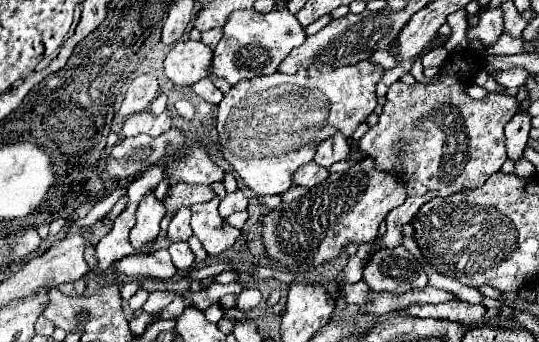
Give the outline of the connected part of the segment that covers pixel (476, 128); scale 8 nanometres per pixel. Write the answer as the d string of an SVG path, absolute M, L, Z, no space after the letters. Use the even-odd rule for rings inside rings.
M464 49L452 53L442 65L438 83L404 85L402 81L396 81L390 85L384 113L380 115L378 125L360 139L360 149L374 159L380 169L408 177L408 199L388 213L388 229L370 247L364 263L380 249L398 247L404 237L402 227L414 219L424 203L434 197L450 197L464 189L482 187L506 161L504 125L516 113L516 97L490 93L480 101L470 99L466 87L476 77L478 65L478 57Z

